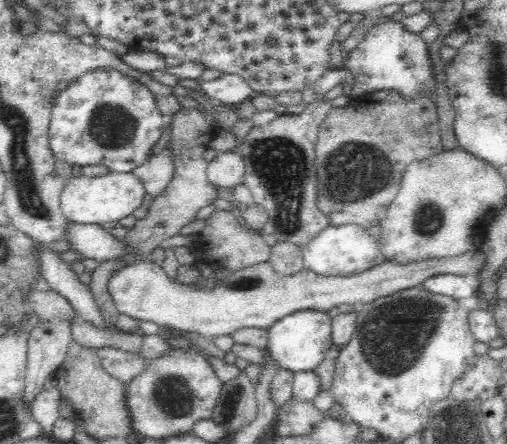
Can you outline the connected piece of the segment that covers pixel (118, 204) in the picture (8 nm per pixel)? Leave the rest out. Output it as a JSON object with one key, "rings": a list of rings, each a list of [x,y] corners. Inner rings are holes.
{"rings":[[[117,172],[103,176],[76,176],[71,177],[60,194],[62,213],[68,222],[75,224],[98,224],[108,227],[117,224],[121,218],[129,216],[136,208],[142,205],[146,190],[144,184],[131,172]]]}

